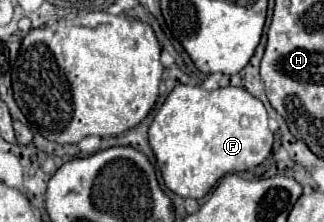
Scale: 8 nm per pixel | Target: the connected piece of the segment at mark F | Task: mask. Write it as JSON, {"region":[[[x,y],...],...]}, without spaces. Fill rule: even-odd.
{"region":[[[177,85],[149,127],[149,145],[167,189],[181,197],[201,199],[221,177],[261,165],[271,153],[273,133],[267,127],[263,103],[245,89],[205,91],[203,87]]]}

